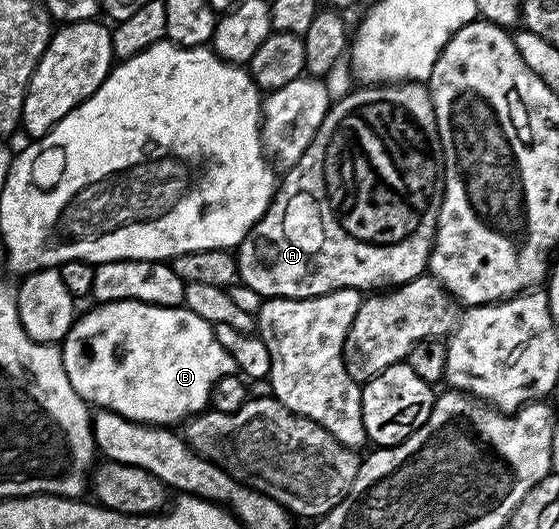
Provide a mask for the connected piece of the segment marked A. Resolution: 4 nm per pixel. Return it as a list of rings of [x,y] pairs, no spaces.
[[[404,82],[401,84],[372,84],[370,86],[359,86],[350,91],[347,96],[341,98],[340,101],[332,103],[331,109],[325,114],[325,118],[321,122],[321,126],[317,130],[317,134],[313,138],[313,142],[309,142],[309,146],[305,150],[305,154],[301,154],[301,158],[297,158],[297,162],[290,165],[286,169],[287,172],[282,173],[281,179],[278,181],[275,189],[275,199],[268,206],[266,214],[255,223],[249,230],[249,234],[241,241],[237,249],[237,259],[239,261],[238,279],[245,286],[249,286],[249,290],[257,290],[257,294],[261,298],[313,298],[321,294],[329,294],[333,290],[341,290],[342,288],[358,288],[360,290],[390,290],[400,284],[416,280],[417,277],[424,275],[428,271],[427,263],[431,257],[431,248],[435,245],[435,231],[439,225],[439,211],[441,210],[441,202],[443,201],[443,191],[445,190],[445,162],[443,161],[443,147],[441,146],[441,138],[437,130],[437,122],[435,121],[435,111],[433,110],[433,102],[428,85],[423,82]]]

